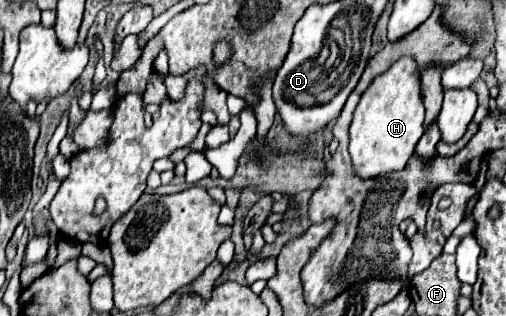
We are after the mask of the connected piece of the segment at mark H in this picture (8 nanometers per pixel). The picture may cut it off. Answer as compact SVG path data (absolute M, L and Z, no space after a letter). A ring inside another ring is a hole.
M401 57L385 73L377 75L361 95L361 101L353 113L349 143L349 155L359 177L371 179L377 175L399 171L413 155L415 145L423 135L425 119L421 75L417 71L419 67L415 59Z

